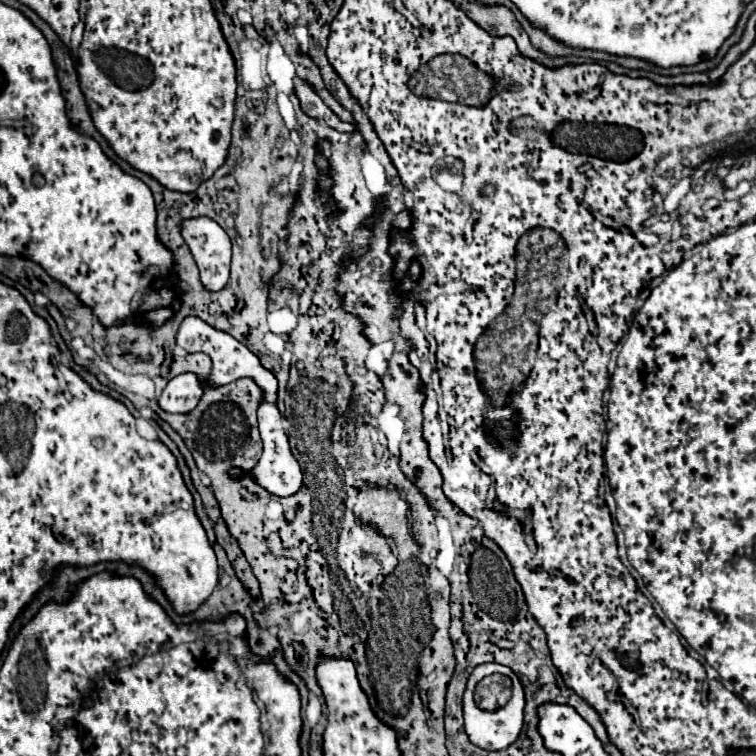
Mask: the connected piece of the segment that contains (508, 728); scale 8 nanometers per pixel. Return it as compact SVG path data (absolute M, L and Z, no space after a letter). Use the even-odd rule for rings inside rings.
M482 663L478 665L470 677L468 677L468 685L466 685L466 691L464 691L464 727L466 727L466 733L470 737L470 741L474 745L478 745L480 749L488 749L488 751L500 751L500 749L506 749L508 745L512 745L518 735L520 735L520 729L522 729L522 717L524 717L524 691L522 691L522 685L520 685L520 679L516 677L516 673L504 665L498 665L498 663ZM492 673L502 673L502 675L508 675L512 679L512 699L506 707L502 709L496 709L492 713L488 711L482 711L478 709L478 705L474 703L474 687L480 679L484 679L486 675L492 675Z

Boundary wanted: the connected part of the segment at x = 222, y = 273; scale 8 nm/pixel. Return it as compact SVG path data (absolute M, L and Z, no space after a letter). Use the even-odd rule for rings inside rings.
M204 233L204 237L184 237L184 241L198 261L204 289L220 291L230 275L230 237L226 233Z

